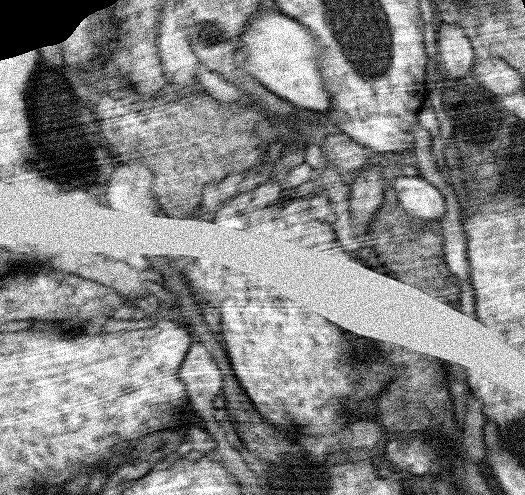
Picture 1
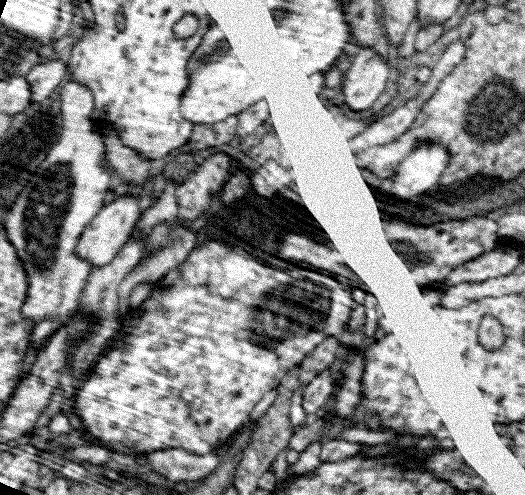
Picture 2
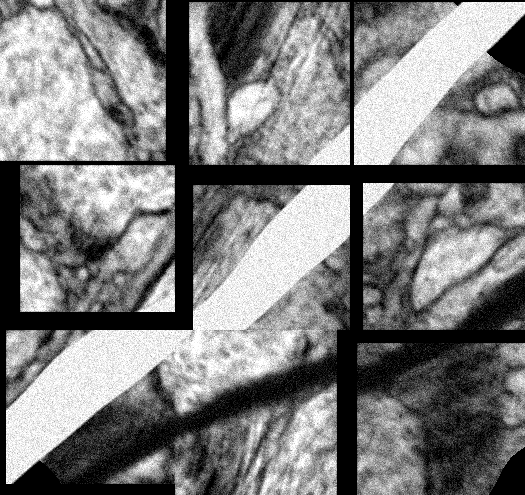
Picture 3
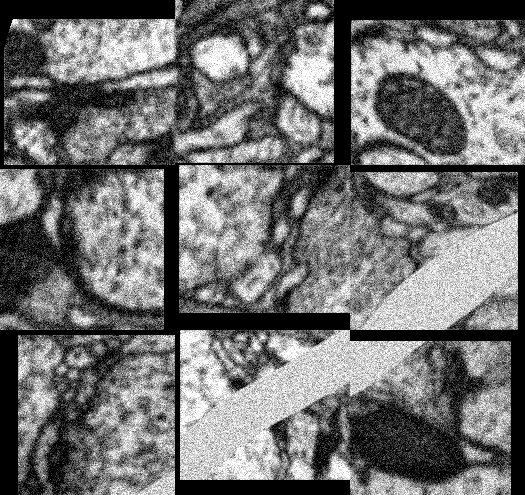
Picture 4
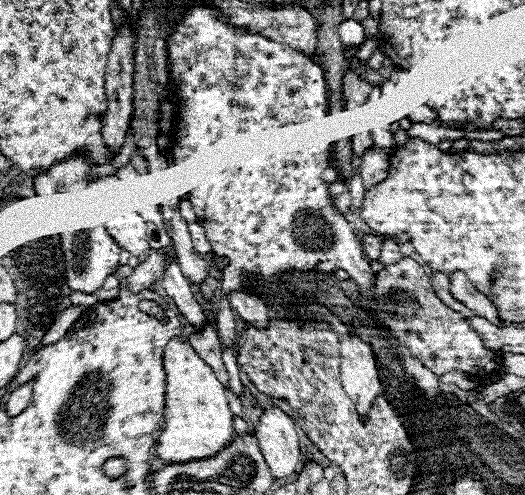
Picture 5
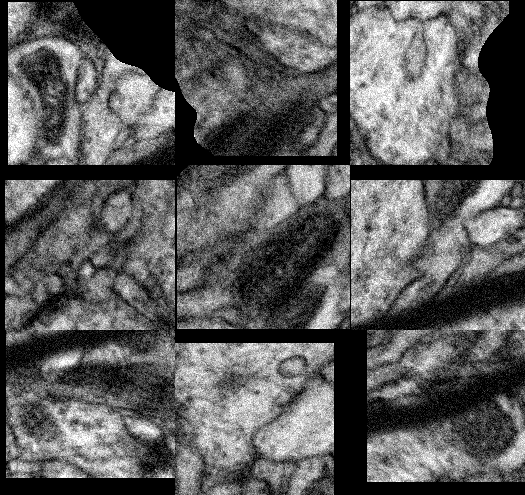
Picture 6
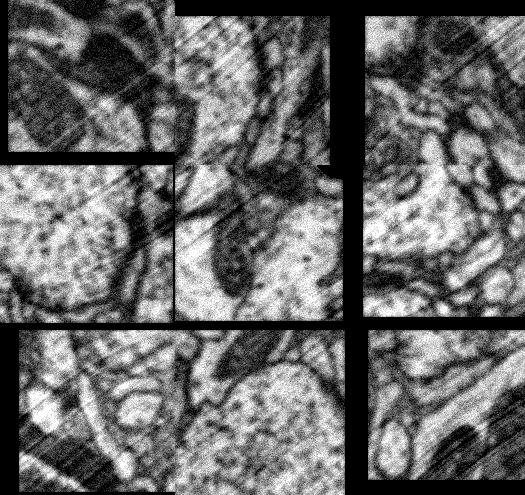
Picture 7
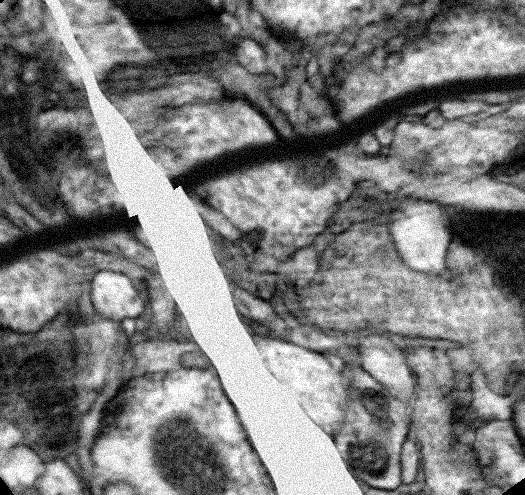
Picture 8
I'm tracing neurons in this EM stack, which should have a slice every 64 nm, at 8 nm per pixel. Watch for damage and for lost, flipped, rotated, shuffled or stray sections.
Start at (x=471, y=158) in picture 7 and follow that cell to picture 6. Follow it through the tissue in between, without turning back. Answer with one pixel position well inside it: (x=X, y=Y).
(x=121, y=470)

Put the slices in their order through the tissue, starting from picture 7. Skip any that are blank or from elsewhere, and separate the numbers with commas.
7, 2, 6, 5, 8, 3, 1, 4

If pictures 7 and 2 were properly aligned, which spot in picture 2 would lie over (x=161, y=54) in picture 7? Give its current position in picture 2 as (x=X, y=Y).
(x=214, y=190)

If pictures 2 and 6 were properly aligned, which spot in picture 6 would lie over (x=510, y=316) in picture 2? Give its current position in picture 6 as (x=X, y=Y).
(x=436, y=44)

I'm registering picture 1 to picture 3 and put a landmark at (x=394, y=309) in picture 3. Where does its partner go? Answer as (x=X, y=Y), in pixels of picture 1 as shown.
(x=318, y=133)

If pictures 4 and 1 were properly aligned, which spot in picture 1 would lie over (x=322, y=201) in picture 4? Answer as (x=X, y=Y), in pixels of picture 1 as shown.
(x=259, y=169)

